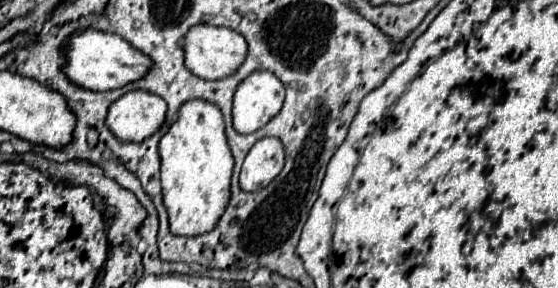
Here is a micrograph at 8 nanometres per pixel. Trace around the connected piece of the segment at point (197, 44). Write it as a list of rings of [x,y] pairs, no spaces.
[[[195,25],[187,33],[185,39],[185,67],[193,71],[201,79],[217,81],[233,75],[247,57],[247,41],[233,29],[227,27],[211,27],[211,25]]]

